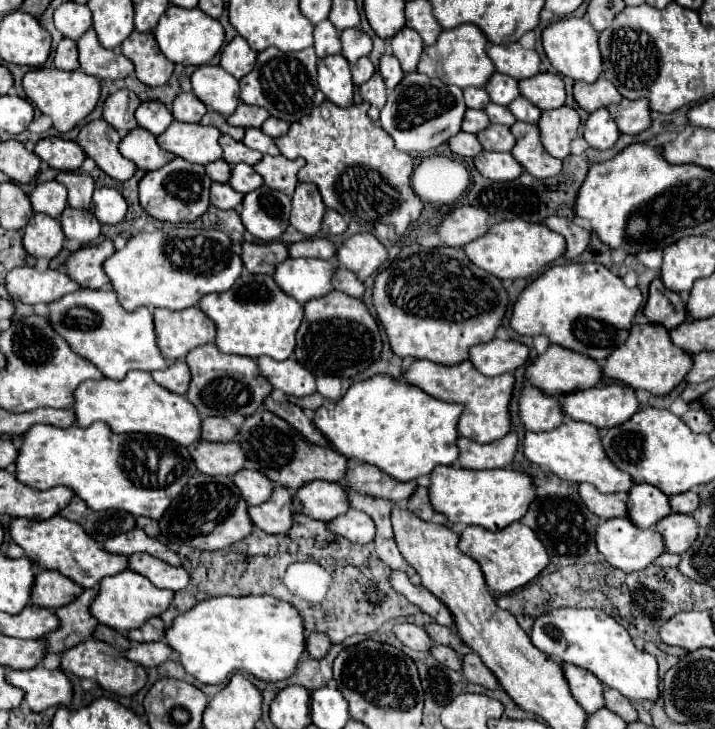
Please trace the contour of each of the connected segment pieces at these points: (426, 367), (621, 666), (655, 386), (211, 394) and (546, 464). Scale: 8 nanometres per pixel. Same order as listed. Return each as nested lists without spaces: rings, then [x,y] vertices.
[[[416,360],[408,372],[404,374],[410,384],[418,384],[424,392],[430,396],[444,400],[444,402],[460,402],[464,404],[464,414],[458,422],[460,436],[466,436],[478,444],[494,442],[502,436],[506,436],[512,430],[510,420],[510,400],[512,400],[512,388],[514,388],[514,374],[502,374],[496,378],[488,378],[480,374],[470,362],[460,362],[454,366],[442,366],[434,364],[430,360]]]
[[[576,608],[550,610],[548,614],[536,618],[530,638],[552,660],[574,664],[578,668],[592,672],[596,678],[602,680],[602,684],[618,690],[630,702],[638,700],[656,702],[660,696],[656,658],[644,650],[638,650],[630,634],[602,610],[576,610]]]
[[[650,322],[644,326],[632,326],[626,344],[618,346],[610,354],[610,358],[606,358],[602,368],[604,368],[604,374],[632,388],[642,388],[652,394],[668,394],[680,382],[686,380],[686,374],[692,368],[692,356],[688,356],[688,352],[672,344],[670,334],[662,324]]]
[[[204,344],[188,352],[186,364],[192,372],[192,382],[186,398],[198,408],[202,418],[208,416],[230,416],[234,412],[252,416],[256,408],[272,394],[272,384],[260,376],[258,364],[250,356],[234,356],[218,352],[216,344]]]
[[[566,420],[562,426],[550,430],[550,432],[526,432],[524,438],[524,456],[538,464],[540,468],[570,480],[570,482],[590,482],[600,492],[612,494],[612,492],[630,492],[634,486],[634,480],[628,472],[622,472],[606,454],[600,438],[600,430],[594,424],[578,422],[578,420]]]

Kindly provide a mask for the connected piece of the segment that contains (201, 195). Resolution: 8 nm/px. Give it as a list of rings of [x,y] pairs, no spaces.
[[[174,158],[170,164],[166,164],[160,170],[146,172],[144,178],[138,184],[138,196],[144,212],[156,220],[162,222],[196,222],[210,206],[208,194],[210,194],[210,178],[204,172],[204,166],[190,164],[182,158]]]

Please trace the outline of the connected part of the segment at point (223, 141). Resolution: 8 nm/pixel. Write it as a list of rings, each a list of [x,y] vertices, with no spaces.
[[[222,134],[220,136],[220,146],[222,146],[222,150],[224,150],[224,160],[228,162],[228,164],[238,164],[238,162],[246,162],[246,164],[258,164],[258,160],[262,160],[262,154],[260,152],[256,152],[256,150],[250,150],[250,148],[246,148],[242,142],[238,142],[238,140],[234,140],[232,136],[226,136],[226,134]]]

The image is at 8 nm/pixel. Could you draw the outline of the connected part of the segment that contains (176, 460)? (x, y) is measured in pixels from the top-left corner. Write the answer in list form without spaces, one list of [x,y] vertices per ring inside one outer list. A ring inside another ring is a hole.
[[[104,422],[88,428],[56,428],[38,424],[24,434],[24,444],[16,460],[16,478],[38,490],[48,490],[60,484],[68,486],[94,510],[118,508],[134,516],[150,516],[160,520],[170,502],[198,472],[190,452],[184,446],[166,444],[166,450],[170,456],[160,460],[158,472],[148,472],[146,446],[132,444],[132,434],[116,434],[106,428]]]

